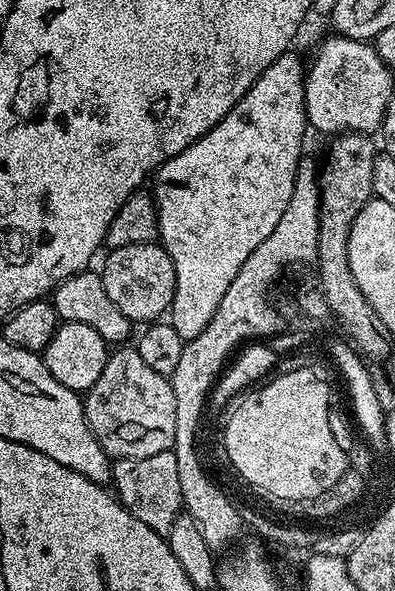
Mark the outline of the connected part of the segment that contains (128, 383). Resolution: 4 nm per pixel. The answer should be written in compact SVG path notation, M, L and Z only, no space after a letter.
M118 347L109 354L104 363L104 371L100 371L100 379L92 383L85 394L86 422L94 433L94 438L102 444L102 450L111 458L147 457L156 455L165 449L173 450L176 439L176 395L172 393L170 378L152 371L144 359L140 359L137 348Z

